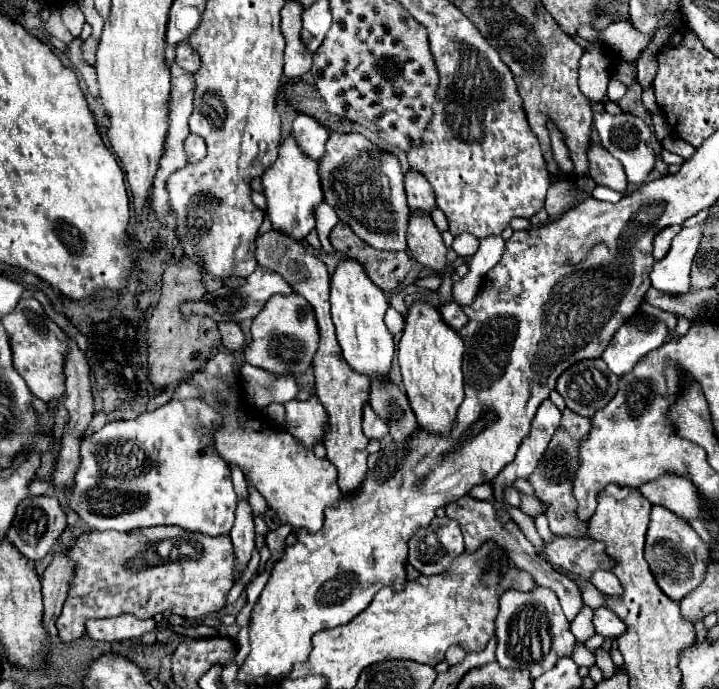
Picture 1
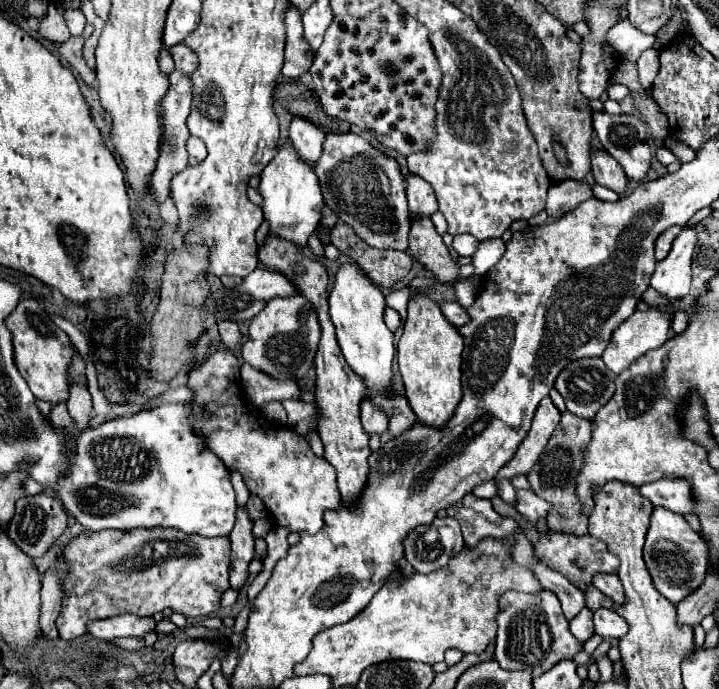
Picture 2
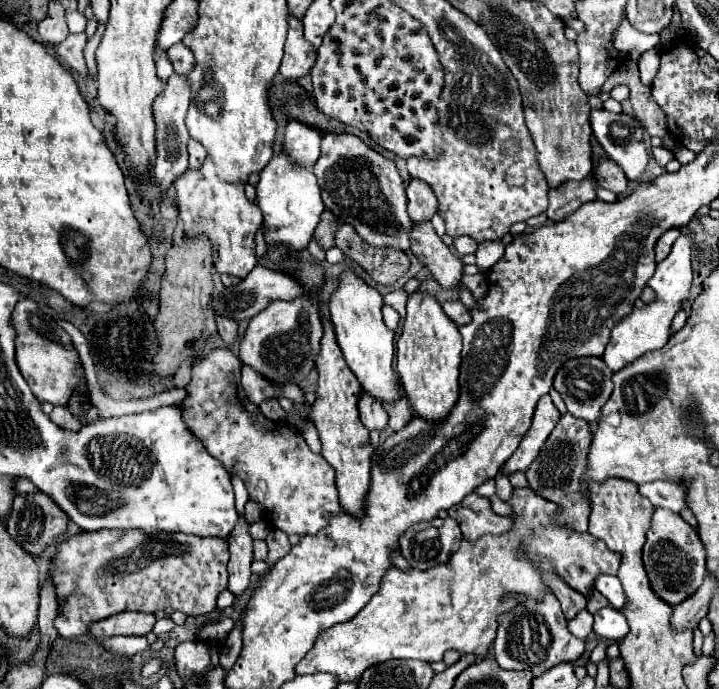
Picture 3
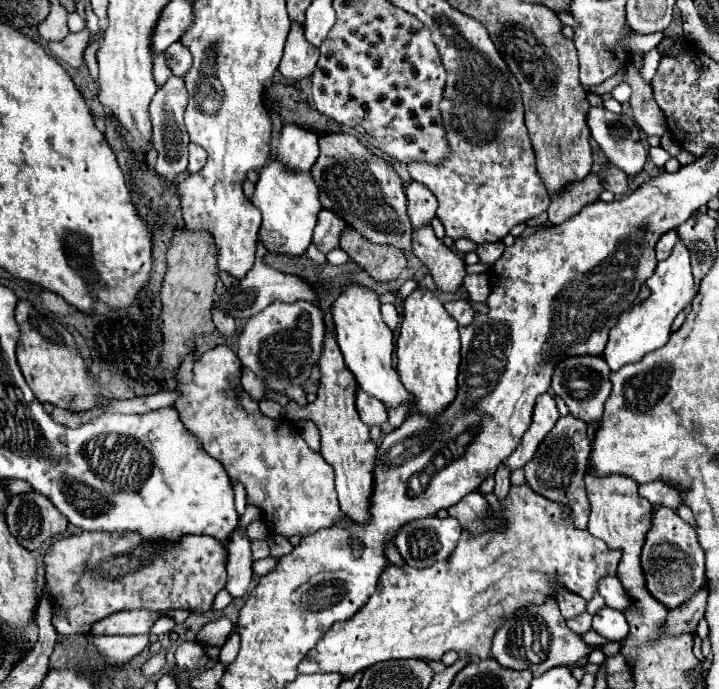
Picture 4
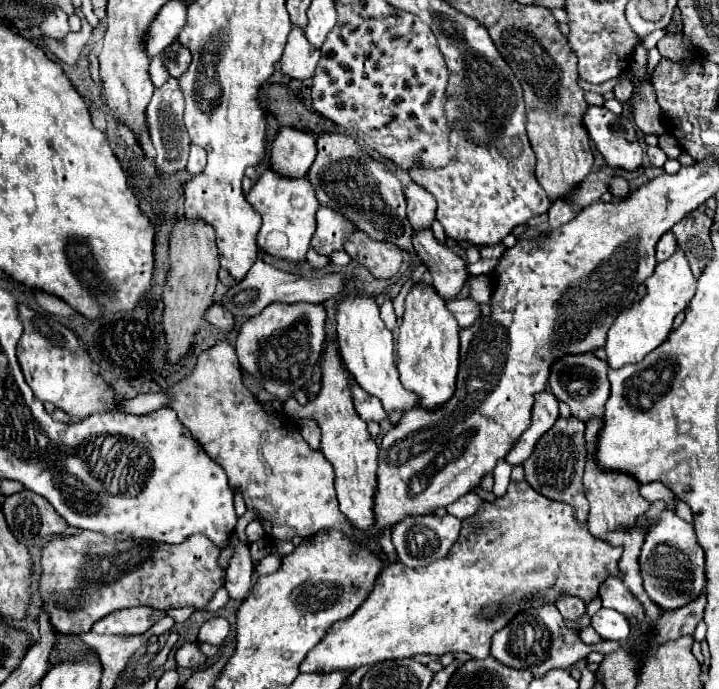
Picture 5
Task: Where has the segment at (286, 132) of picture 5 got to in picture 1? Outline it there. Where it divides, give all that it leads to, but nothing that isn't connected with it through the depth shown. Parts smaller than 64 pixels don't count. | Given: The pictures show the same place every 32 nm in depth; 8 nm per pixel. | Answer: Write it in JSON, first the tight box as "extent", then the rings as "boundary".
{"extent":[292,114,330,160],"boundary":[[[298,114],[292,126],[292,134],[296,136],[296,142],[300,144],[304,154],[308,154],[314,160],[320,160],[320,156],[324,156],[324,148],[330,132],[316,118]]]}

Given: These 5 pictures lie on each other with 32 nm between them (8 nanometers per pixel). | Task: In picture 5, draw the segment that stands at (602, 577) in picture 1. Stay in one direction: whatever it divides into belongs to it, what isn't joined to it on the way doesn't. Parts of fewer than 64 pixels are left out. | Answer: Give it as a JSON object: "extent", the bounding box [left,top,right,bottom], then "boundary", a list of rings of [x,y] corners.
{"extent":[600,576,644,620],"boundary":[[[610,576],[608,580],[604,580],[604,584],[600,584],[600,598],[602,598],[602,606],[604,608],[612,608],[622,612],[624,616],[636,616],[638,620],[644,618],[644,610],[640,608],[640,602],[636,600],[636,596],[624,586],[624,582],[620,578]]]}

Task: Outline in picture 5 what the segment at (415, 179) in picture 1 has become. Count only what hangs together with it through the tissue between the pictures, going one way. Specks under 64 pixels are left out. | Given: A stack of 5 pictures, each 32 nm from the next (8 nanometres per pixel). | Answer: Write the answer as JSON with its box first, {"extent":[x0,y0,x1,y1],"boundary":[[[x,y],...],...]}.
{"extent":[404,182,436,230],"boundary":[[[414,182],[408,188],[404,188],[404,194],[408,200],[408,220],[412,228],[414,230],[430,228],[436,214],[436,198]]]}

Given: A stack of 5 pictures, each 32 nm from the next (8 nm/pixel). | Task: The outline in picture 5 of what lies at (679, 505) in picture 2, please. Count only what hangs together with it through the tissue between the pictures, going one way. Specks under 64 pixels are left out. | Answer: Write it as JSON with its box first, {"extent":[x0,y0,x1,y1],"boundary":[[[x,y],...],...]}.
{"extent":[640,482,676,508],"boundary":[[[648,482],[648,484],[642,484],[640,486],[640,494],[644,498],[648,498],[650,502],[656,502],[656,500],[662,500],[666,502],[666,506],[674,508],[676,506],[676,494],[672,490],[668,490],[668,486],[660,484],[660,482]]]}

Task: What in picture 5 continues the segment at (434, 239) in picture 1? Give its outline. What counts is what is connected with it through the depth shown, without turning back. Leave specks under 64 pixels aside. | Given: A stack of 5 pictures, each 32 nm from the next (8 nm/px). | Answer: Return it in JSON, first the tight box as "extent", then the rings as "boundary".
{"extent":[412,228,468,298],"boundary":[[[430,228],[414,232],[412,244],[418,258],[430,270],[436,292],[442,298],[456,296],[468,278],[466,262],[458,254],[454,254],[448,246],[438,242]]]}

